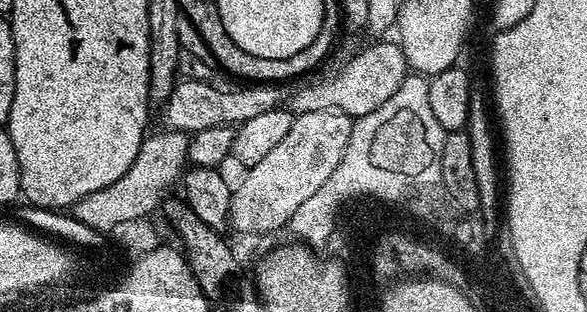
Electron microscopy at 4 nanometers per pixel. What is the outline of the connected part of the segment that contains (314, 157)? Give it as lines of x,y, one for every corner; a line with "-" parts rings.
336,110
296,115
289,132
276,148
248,167
247,176
234,187
228,227
241,234
267,234
284,229
298,205
313,196
337,168
352,134
353,120

